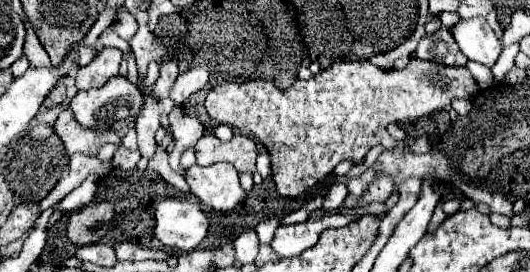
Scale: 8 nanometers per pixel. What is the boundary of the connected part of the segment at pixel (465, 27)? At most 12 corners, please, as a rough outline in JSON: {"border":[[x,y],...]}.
{"border":[[485,18],[449,28],[461,52],[493,66],[501,42]]}

